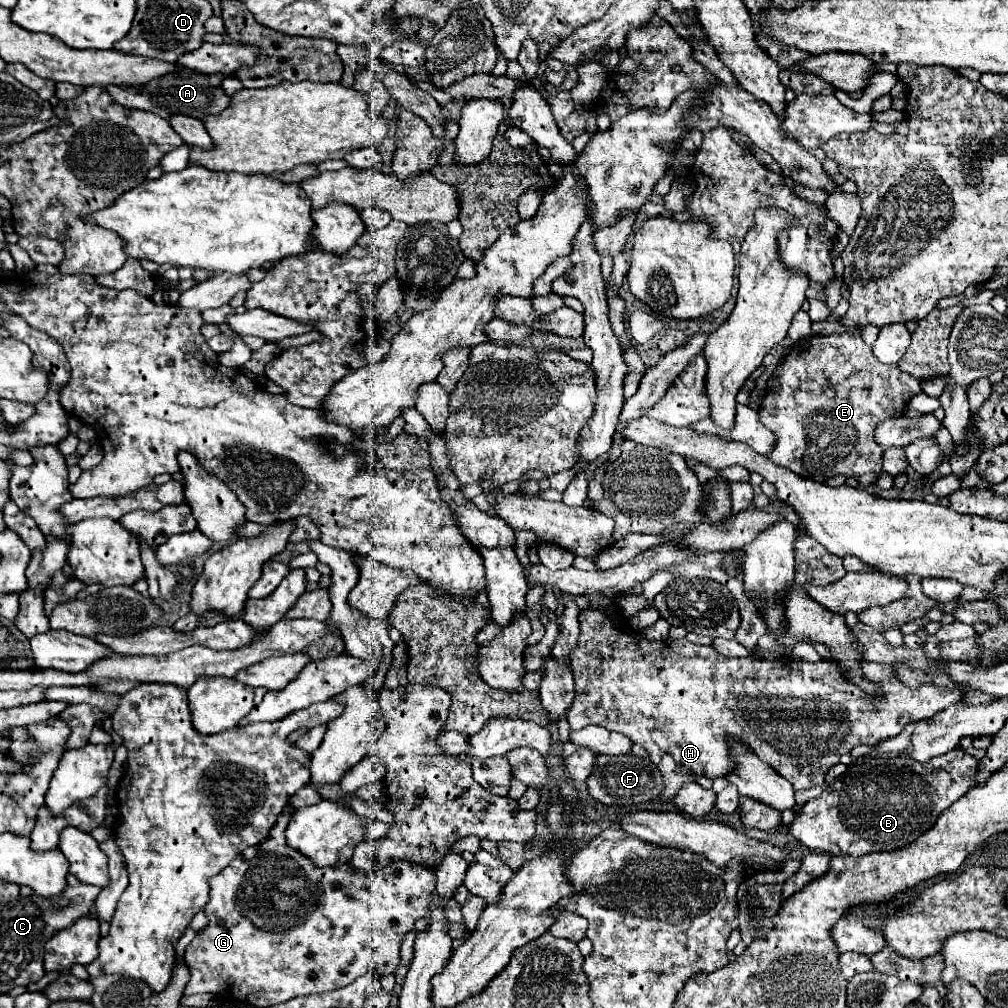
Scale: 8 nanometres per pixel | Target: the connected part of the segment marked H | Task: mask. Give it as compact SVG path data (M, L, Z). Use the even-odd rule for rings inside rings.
M589 607L579 613L581 635L571 657L575 701L567 713L567 721L575 731L587 725L599 725L627 735L635 745L641 745L665 777L665 789L661 793L663 801L671 801L681 785L697 781L703 775L711 779L723 777L723 773L731 769L727 751L731 737L747 741L759 759L779 771L793 789L809 789L823 783L827 771L853 747L897 737L909 721L933 717L933 713L947 705L957 705L963 699L959 685L939 687L923 683L917 689L911 689L895 675L891 665L861 661L865 673L875 673L875 685L887 689L887 693L871 697L855 683L845 681L841 667L829 659L817 663L805 663L799 659L759 659L757 655L727 659L713 647L693 645L689 641L687 645L669 639L649 641L627 621L629 619L615 619L609 615L607 607Z

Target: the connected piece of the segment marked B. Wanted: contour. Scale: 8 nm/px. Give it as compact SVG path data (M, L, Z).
M961 747L931 759L929 763L917 763L911 757L859 757L859 763L847 767L847 773L835 779L821 797L811 799L803 805L803 809L795 815L793 823L787 825L787 831L803 841L809 849L827 851L827 853L849 853L849 855L865 855L871 851L893 851L913 843L917 837L927 833L941 811L953 805L959 797L963 797L971 787L975 787L975 777L979 771L979 759L963 751Z

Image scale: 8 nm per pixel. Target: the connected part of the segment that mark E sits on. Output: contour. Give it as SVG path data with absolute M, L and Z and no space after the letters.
M859 333L843 335L813 335L805 341L795 343L775 375L769 379L765 389L759 419L761 423L775 433L773 451L767 455L775 465L791 469L799 477L825 483L835 475L855 477L859 485L867 487L877 481L881 475L881 455L883 447L875 441L875 429L895 417L903 415L907 403L913 395L921 393L921 383L903 373L897 365L883 365L875 359L873 351Z

